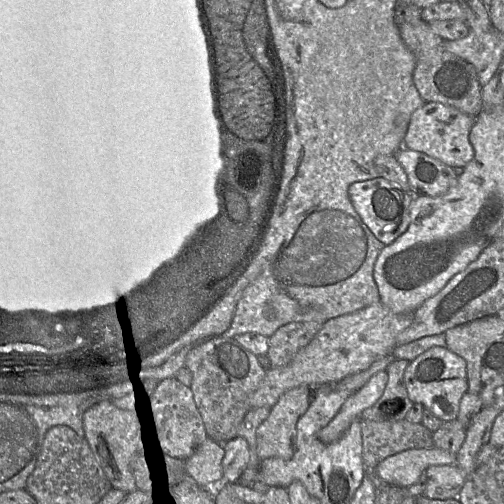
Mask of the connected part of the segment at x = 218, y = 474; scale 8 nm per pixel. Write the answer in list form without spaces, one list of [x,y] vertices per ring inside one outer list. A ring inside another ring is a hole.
[[[207,438],[186,460],[186,471],[198,486],[225,481],[222,461],[225,444],[219,444]]]

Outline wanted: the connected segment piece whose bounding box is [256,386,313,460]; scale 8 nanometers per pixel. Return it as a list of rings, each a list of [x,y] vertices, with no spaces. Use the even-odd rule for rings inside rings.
[[[299,386],[284,393],[271,408],[268,418],[258,427],[256,434],[257,454],[261,460],[282,458],[289,460],[296,449],[297,422],[309,408],[313,390],[307,386]]]

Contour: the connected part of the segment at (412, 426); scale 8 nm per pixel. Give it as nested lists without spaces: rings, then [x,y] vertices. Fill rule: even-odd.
[[[361,420],[362,459],[365,468],[376,468],[385,458],[410,450],[434,446],[433,432],[421,423]]]

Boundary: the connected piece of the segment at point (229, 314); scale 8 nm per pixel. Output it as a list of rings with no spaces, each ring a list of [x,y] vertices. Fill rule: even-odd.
[[[235,284],[208,314],[181,338],[169,345],[167,352],[172,352],[172,356],[174,356],[184,347],[193,347],[204,340],[223,335],[231,326],[241,295],[242,290],[237,292]]]

